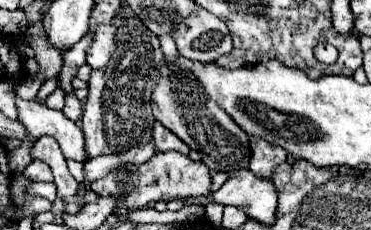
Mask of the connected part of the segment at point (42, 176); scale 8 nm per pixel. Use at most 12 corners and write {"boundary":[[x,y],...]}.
{"boundary":[[33,161],[23,177],[29,181],[53,181],[43,161]]}

